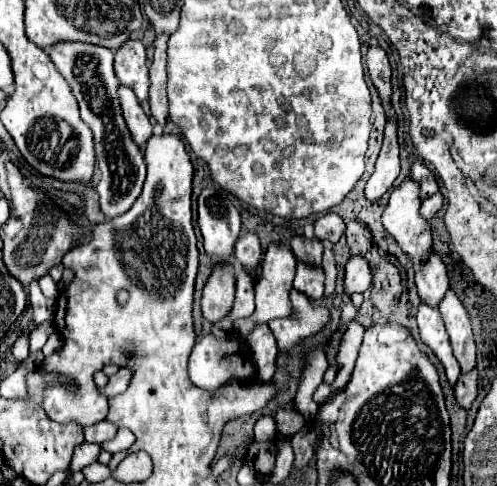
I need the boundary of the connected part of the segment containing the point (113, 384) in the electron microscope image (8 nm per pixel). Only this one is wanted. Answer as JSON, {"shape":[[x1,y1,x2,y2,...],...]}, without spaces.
{"shape":[[118,370,117,374,113,374,107,382,107,390,99,390,99,394,105,394,107,398,113,398,117,394,121,394,127,386,129,386,129,378,131,378,131,372,129,370]]}

